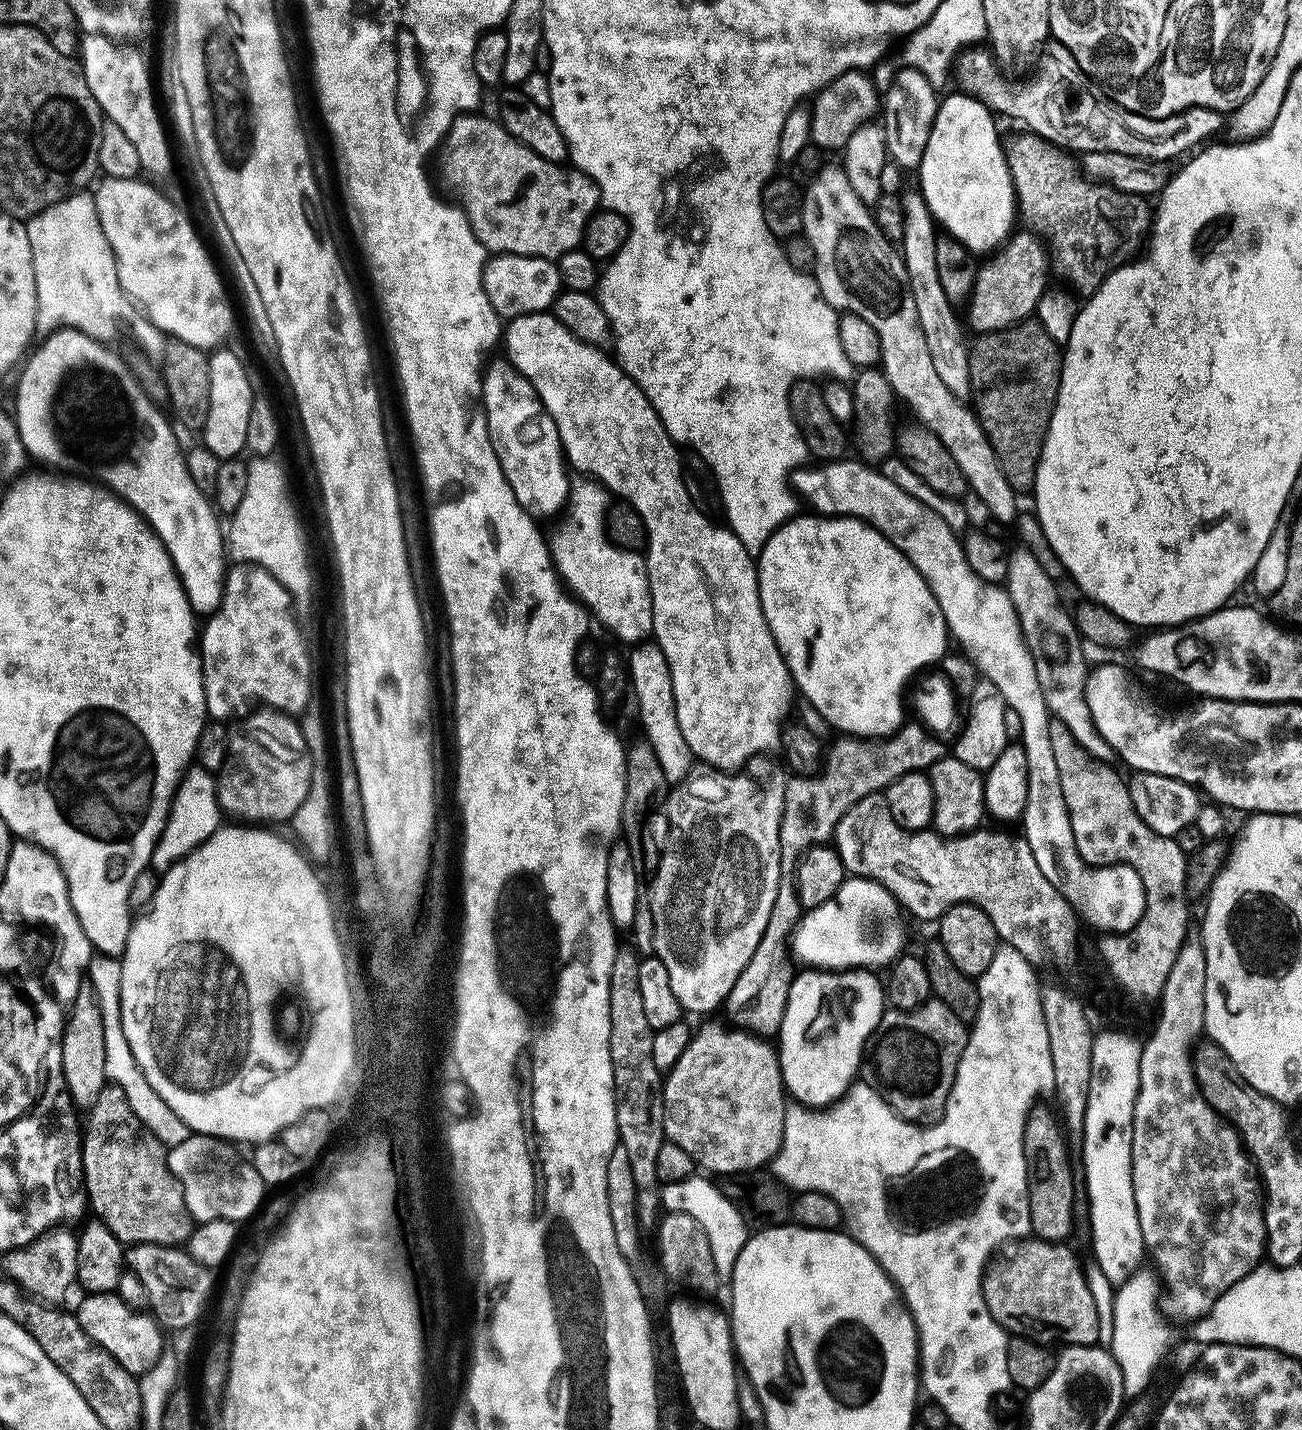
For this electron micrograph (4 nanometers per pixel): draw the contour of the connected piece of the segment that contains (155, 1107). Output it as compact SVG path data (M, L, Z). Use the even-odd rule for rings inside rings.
M89 971L86 980L92 993L96 995L96 1005L102 1016L102 1030L106 1040L105 1077L120 1087L122 1094L126 1096L126 1102L130 1102L130 1110L134 1110L134 1114L138 1114L138 1118L152 1131L154 1138L158 1138L164 1143L165 1148L173 1148L178 1146L178 1142L186 1142L186 1138L190 1135L186 1122L182 1122L182 1118L178 1118L178 1114L174 1114L174 1110L170 1110L170 1106L166 1106L166 1102L162 1102L162 1098L158 1098L154 1086L150 1086L150 1082L146 1082L146 1074L142 1074L134 1054L130 1054L130 1042L126 1042L126 1034L122 1034L119 971Z

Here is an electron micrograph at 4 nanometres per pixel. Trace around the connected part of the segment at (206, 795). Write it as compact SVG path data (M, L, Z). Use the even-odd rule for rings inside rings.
M199 766L189 767L176 789L168 820L152 852L151 869L155 869L158 874L167 872L178 859L188 855L221 827L220 816L222 817L222 809L216 796L215 777Z

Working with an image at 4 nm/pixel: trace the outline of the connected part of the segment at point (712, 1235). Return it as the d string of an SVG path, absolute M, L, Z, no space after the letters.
M697 1174L683 1180L666 1184L660 1190L660 1203L669 1212L685 1212L694 1218L694 1222L705 1232L709 1240L710 1251L713 1255L716 1269L715 1279L724 1282L731 1281L732 1271L738 1262L738 1254L742 1254L744 1243L748 1241L750 1229L744 1222L744 1215L741 1214L739 1207L732 1204L711 1184L703 1175Z

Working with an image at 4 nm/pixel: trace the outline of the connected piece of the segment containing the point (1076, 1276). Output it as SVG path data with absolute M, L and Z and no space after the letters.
M1035 1238L1025 1239L1023 1242L1015 1245L1016 1253L1008 1260L1008 1265L1000 1272L1000 1277L993 1282L992 1285L987 1285L984 1297L988 1302L988 1309L992 1316L1005 1330L1017 1336L1026 1336L1030 1340L1035 1340L1045 1346L1067 1346L1070 1344L1096 1344L1100 1336L1100 1308L1096 1305L1096 1296L1092 1293L1092 1288L1088 1285L1088 1280L1084 1277L1084 1272L1080 1269L1080 1260L1074 1253L1068 1249L1067 1243L1061 1242L1051 1244L1048 1240L1037 1240Z

